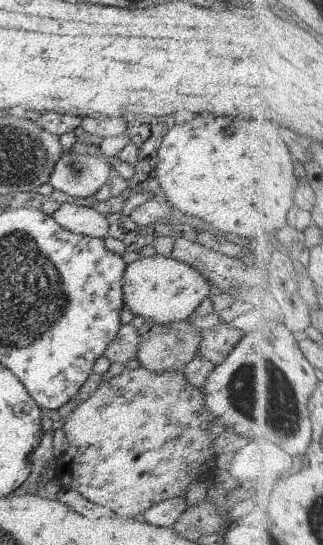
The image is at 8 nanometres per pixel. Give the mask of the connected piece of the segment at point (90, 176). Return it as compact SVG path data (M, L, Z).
M62 154L53 166L53 170L47 180L54 189L68 194L68 196L76 196L86 198L96 192L104 183L108 184L109 176L109 160L100 158L96 155L73 155Z

